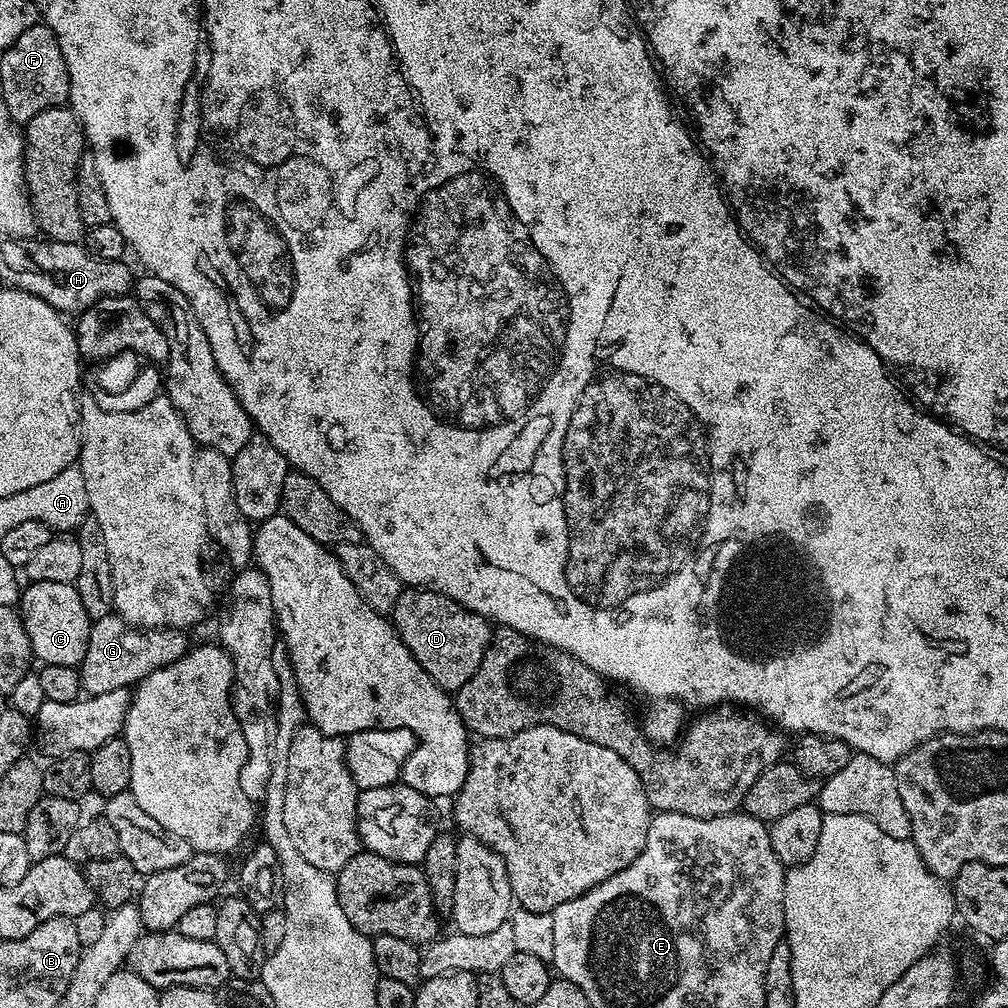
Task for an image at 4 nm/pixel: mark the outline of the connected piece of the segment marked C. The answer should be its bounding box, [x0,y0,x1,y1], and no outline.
[18,580,92,666]

